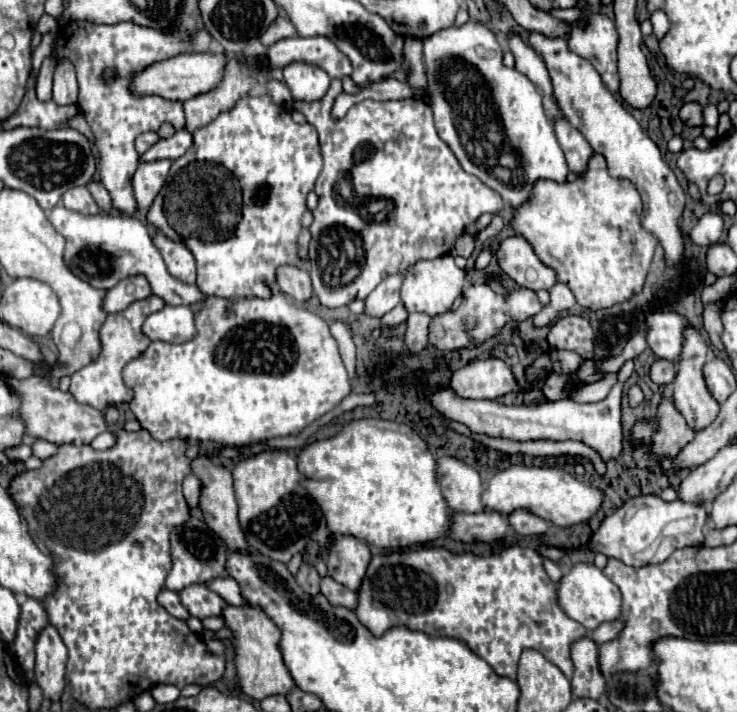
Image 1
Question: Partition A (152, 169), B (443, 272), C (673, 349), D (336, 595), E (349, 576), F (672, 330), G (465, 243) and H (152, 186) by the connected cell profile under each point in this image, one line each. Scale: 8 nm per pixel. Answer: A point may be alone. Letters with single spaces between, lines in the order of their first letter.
A H
B
C F
D
E
G

